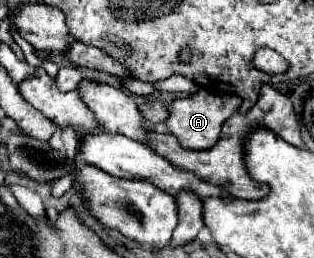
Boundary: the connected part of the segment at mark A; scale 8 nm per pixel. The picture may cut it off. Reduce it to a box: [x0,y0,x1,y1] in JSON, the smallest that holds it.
[168,90,240,150]

